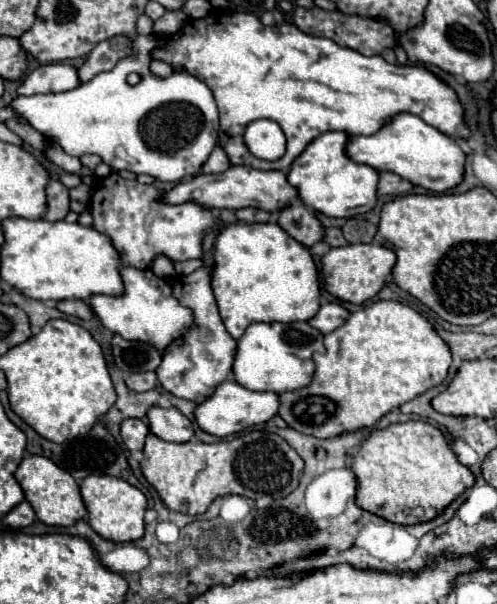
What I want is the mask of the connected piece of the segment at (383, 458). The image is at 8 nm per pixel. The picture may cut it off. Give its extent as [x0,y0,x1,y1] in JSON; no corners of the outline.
[351,420,475,524]

